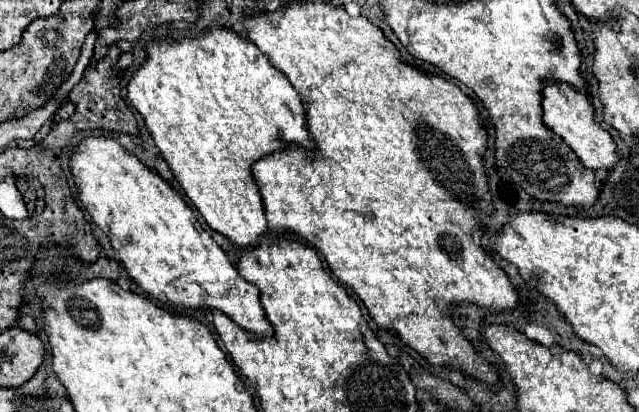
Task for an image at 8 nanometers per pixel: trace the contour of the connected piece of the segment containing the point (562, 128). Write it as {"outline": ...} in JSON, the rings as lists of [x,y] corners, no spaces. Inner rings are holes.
{"outline":[[[548,82],[544,86],[544,124],[554,130],[558,136],[564,138],[564,142],[574,150],[574,154],[580,158],[580,162],[586,168],[592,170],[612,170],[620,156],[616,152],[614,138],[594,120],[594,108],[588,102],[584,92],[574,90],[570,84],[564,82]]]}

